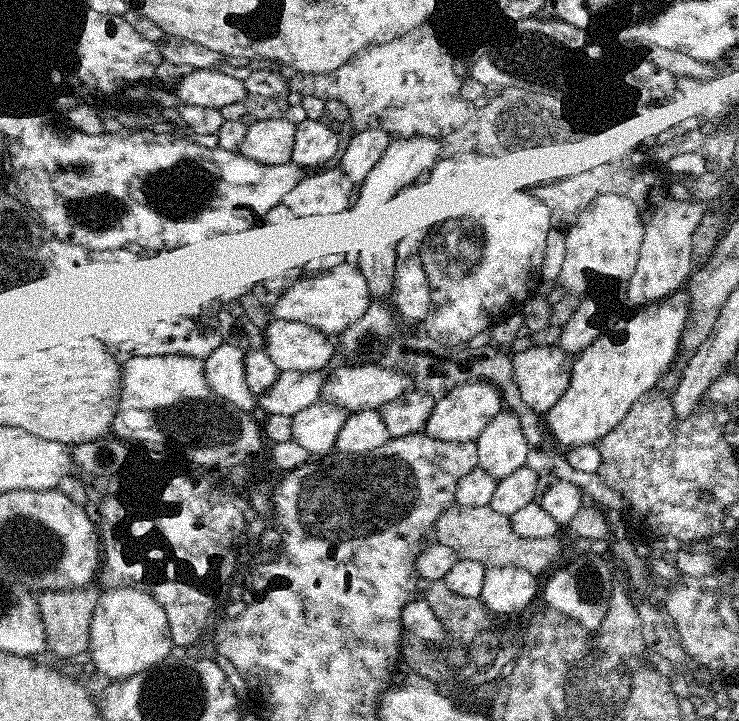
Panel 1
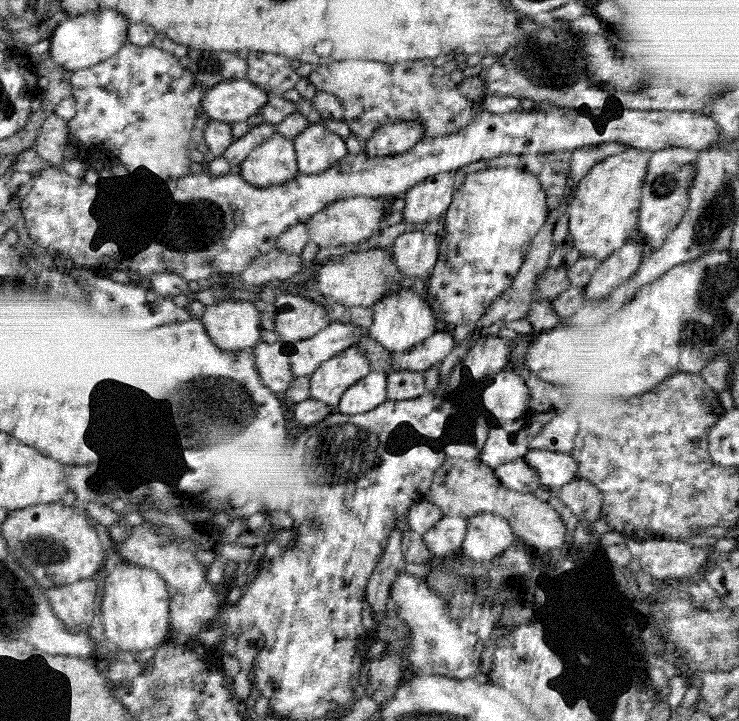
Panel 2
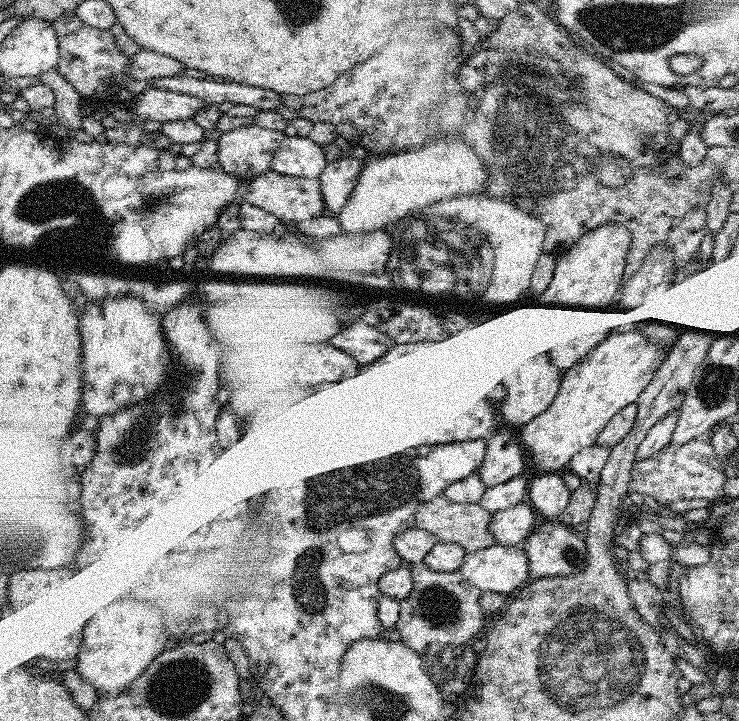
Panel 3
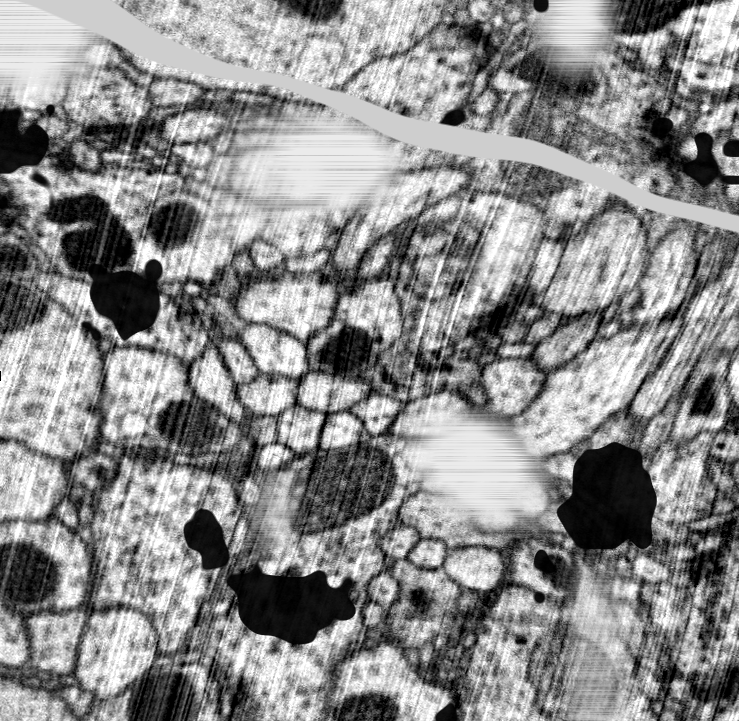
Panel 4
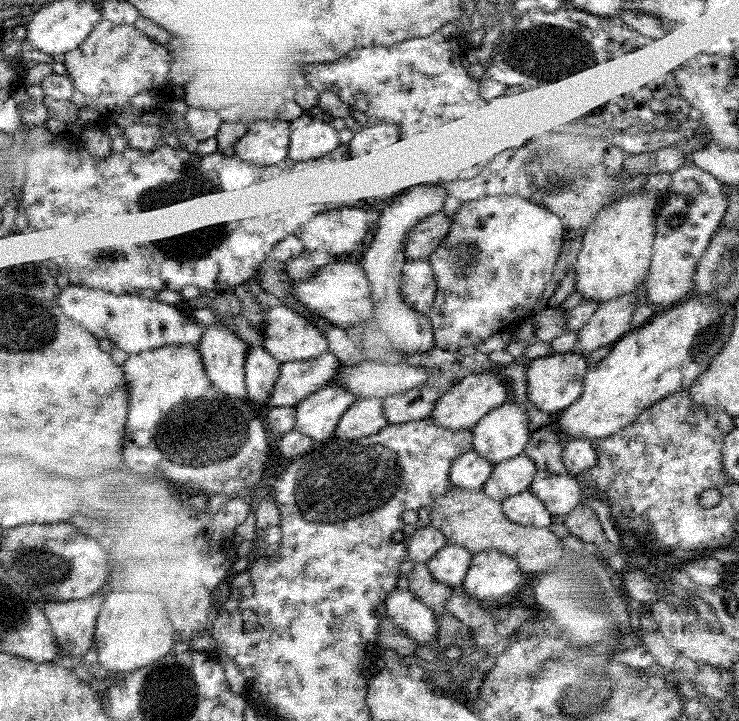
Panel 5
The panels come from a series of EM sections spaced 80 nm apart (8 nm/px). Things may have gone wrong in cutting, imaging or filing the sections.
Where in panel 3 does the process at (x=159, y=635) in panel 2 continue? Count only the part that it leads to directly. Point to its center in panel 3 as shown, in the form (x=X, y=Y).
(x=124, y=637)

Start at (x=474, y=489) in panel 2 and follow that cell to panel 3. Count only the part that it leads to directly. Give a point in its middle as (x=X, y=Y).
(x=465, y=524)

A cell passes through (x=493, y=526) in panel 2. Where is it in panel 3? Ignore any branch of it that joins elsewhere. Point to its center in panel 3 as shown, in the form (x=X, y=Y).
(x=501, y=568)

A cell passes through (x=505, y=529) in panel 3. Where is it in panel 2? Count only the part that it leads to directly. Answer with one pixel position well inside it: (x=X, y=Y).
(x=518, y=477)

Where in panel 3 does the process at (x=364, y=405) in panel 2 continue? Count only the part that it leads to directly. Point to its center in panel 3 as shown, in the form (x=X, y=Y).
(x=321, y=363)

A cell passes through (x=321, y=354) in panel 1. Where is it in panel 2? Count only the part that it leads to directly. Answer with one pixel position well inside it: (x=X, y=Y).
(x=298, y=318)

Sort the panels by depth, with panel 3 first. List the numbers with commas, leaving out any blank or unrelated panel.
3, 4, 1, 5, 2

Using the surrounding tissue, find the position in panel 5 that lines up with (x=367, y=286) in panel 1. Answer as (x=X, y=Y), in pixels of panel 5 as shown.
(x=365, y=289)

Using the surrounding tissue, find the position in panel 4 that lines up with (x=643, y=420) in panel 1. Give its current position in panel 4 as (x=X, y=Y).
(x=623, y=430)

